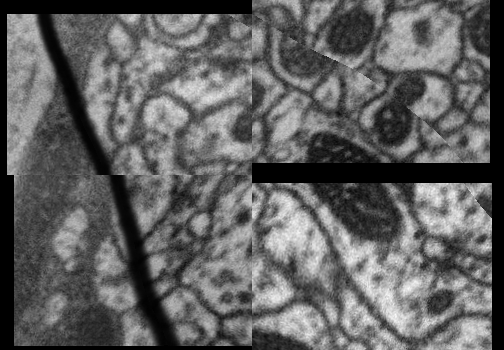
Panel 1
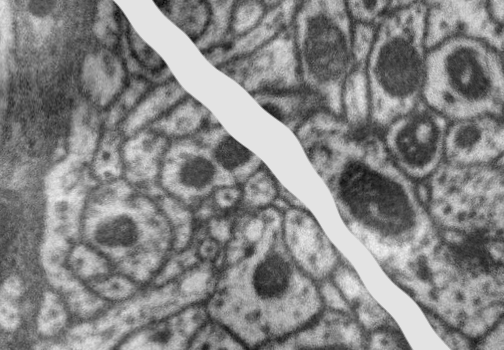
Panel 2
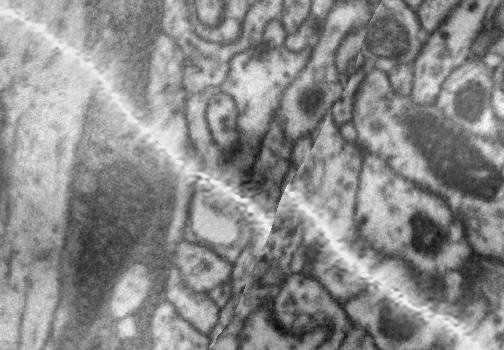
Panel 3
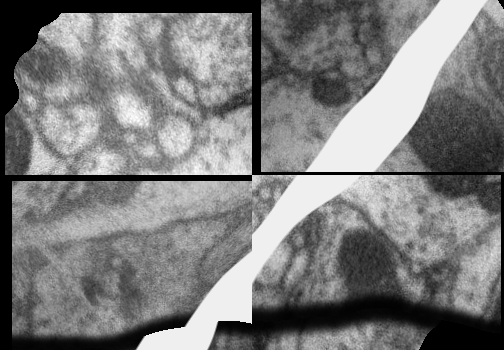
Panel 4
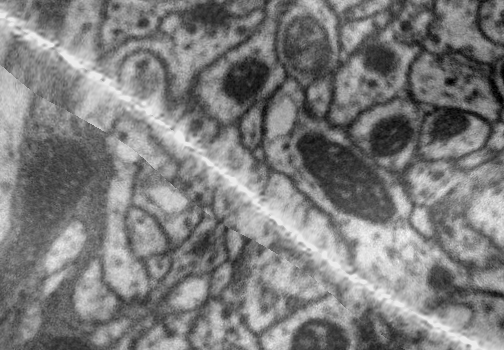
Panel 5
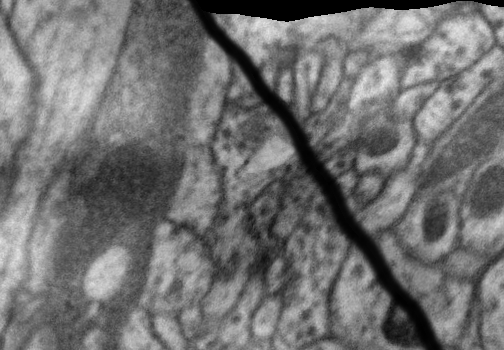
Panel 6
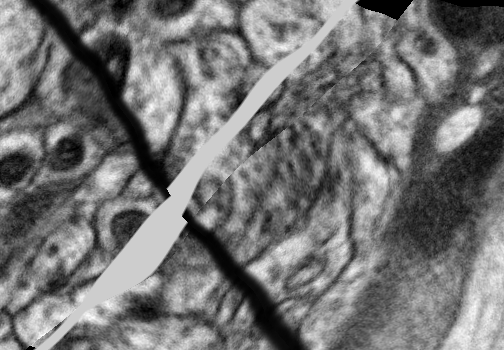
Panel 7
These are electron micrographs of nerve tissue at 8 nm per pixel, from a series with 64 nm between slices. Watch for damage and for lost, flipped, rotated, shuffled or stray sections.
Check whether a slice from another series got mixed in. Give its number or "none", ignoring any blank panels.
4

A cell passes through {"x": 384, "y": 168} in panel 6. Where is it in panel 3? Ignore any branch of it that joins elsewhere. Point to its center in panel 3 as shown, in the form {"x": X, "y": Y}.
{"x": 387, "y": 31}

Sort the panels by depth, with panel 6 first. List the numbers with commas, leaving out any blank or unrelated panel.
6, 7, 3, 5, 1, 2

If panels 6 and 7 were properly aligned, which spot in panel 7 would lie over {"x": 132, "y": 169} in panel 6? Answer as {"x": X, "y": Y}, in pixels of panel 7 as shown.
{"x": 423, "y": 232}

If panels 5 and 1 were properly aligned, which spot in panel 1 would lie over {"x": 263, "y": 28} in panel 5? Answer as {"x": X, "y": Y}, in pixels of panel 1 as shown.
{"x": 260, "y": 48}

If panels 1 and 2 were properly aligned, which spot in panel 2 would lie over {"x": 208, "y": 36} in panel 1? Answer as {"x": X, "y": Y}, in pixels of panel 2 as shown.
{"x": 212, "y": 40}

